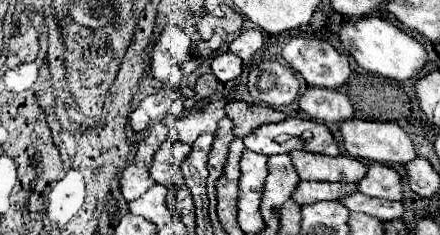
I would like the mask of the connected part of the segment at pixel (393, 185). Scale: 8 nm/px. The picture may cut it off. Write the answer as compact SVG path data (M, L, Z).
M369 163L365 177L357 181L357 191L361 191L367 197L401 201L403 197L401 175L393 167L381 163Z

